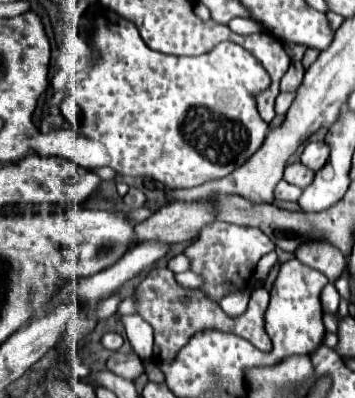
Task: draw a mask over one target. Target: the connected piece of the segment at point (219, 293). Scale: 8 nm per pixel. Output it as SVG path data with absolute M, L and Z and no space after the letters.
M209 223L199 231L199 237L183 249L183 255L189 259L191 271L203 277L203 285L199 291L205 293L207 299L219 303L225 295L247 287L253 277L257 261L275 249L273 241L257 227L243 227L231 223Z

